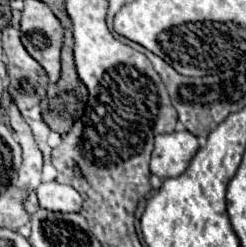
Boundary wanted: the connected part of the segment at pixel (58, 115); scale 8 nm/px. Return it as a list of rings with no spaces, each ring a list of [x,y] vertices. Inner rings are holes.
[[[65,29],[61,65],[63,65],[61,79],[55,85],[49,85],[47,89],[49,103],[47,103],[47,109],[43,109],[43,119],[53,131],[67,133],[71,125],[83,115],[83,109],[87,103],[87,87],[83,85],[83,81],[79,81],[79,75],[75,71],[71,29]],[[73,107],[75,107],[75,121],[71,121]]]

